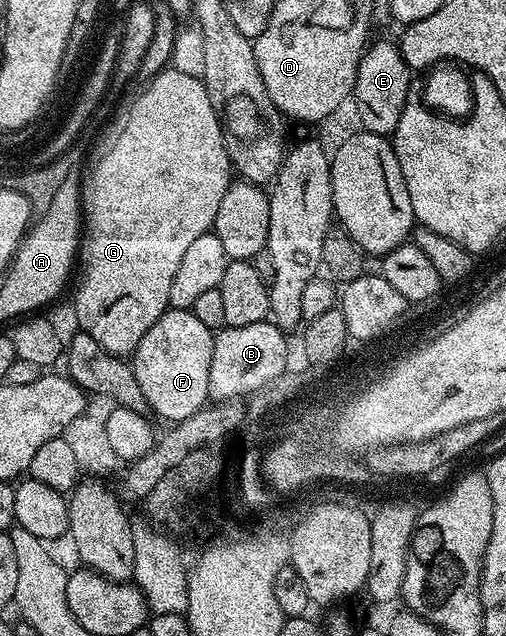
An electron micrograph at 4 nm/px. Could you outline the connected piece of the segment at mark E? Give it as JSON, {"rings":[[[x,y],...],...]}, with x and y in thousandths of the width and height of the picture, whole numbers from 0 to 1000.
{"rings":[[[781,64],[739,66],[711,90],[696,153],[706,159],[717,203],[729,211],[773,214],[794,182],[794,170],[810,159],[806,140],[814,135],[818,116],[806,108],[802,94],[791,85],[791,74]]]}

